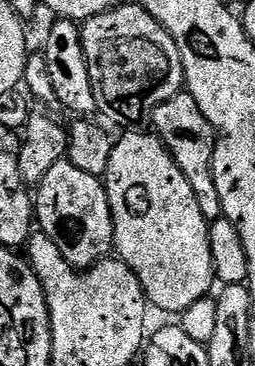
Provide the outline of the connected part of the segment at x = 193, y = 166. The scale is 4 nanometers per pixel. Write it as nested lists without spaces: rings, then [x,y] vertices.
[[[188,92],[172,95],[160,107],[156,107],[152,118],[152,129],[156,136],[166,144],[166,150],[172,155],[176,167],[184,171],[184,179],[188,179],[192,192],[196,194],[196,203],[200,203],[200,211],[204,211],[207,222],[222,217],[222,200],[216,192],[214,178],[214,143],[216,134],[212,123],[200,111],[200,103]]]

